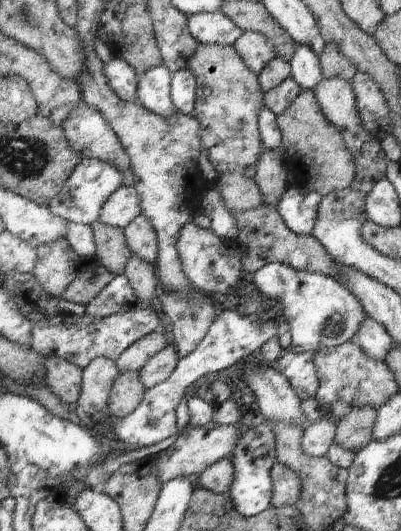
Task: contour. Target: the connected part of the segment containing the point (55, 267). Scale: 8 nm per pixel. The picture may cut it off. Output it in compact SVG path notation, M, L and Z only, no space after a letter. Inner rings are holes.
M59 239L36 248L37 262L31 274L53 297L61 297L63 291L79 275L100 266L97 258L80 257L67 239Z

